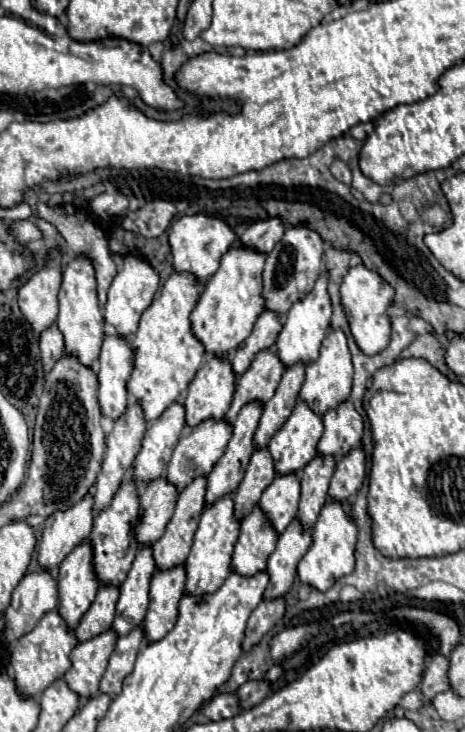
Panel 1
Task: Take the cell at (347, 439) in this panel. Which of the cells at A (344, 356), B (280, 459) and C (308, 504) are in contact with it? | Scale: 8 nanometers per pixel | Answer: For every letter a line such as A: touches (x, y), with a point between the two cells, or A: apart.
A: touches (334, 406)
B: touches (321, 435)
C: touches (328, 454)

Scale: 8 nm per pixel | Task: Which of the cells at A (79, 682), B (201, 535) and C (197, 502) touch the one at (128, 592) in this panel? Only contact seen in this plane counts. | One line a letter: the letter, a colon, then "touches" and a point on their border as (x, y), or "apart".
A: touches (116, 632)
B: apart
C: touches (153, 557)

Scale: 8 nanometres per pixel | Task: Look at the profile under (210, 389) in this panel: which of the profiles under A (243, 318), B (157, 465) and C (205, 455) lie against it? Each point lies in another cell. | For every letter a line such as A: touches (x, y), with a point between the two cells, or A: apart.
A: touches (217, 355)
B: touches (185, 414)
C: touches (205, 419)

